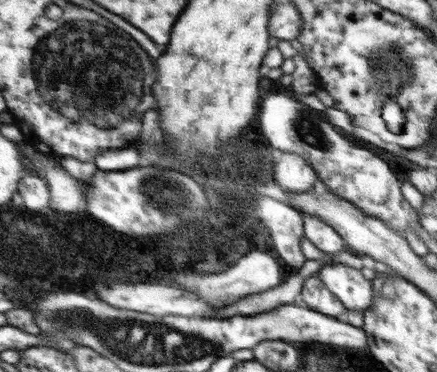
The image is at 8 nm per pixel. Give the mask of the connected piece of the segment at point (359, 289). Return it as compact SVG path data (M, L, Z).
M329 263L322 266L318 273L325 287L347 310L364 313L367 308L372 308L375 288L371 286L371 280L361 274L361 270L342 263Z

